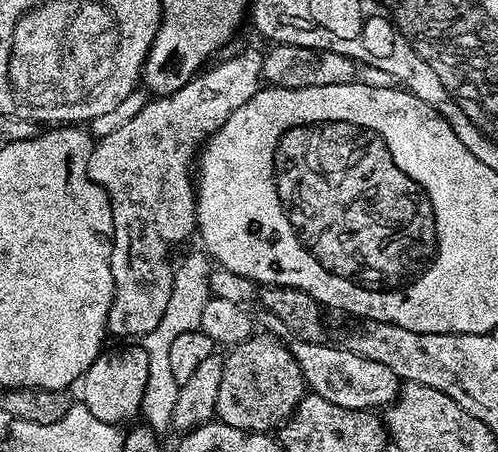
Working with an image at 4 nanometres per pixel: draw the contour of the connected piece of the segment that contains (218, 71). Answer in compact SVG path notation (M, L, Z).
M245 50L242 54L237 54L234 58L229 58L226 62L219 63L218 66L210 65L204 72L198 73L197 77L192 78L183 88L179 88L179 92L157 96L152 100L146 101L142 110L138 112L133 119L127 120L127 124L123 124L123 128L111 132L111 136L100 139L100 141L94 145L91 156L89 157L89 179L104 188L109 197L111 208L113 209L113 279L115 280L115 292L113 293L113 303L111 304L111 312L109 313L107 323L108 333L112 335L112 337L114 334L117 338L135 338L131 340L140 339L142 336L152 332L155 328L155 324L159 324L159 320L163 318L163 312L167 308L167 300L171 297L175 271L171 264L169 267L169 253L172 252L173 246L179 245L189 233L191 235L194 233L197 224L195 159L198 157L199 151L204 147L205 143L212 138L216 130L227 120L227 116L231 116L231 112L235 112L235 108L247 104L247 100L251 100L251 96L255 96L255 92L263 82L261 69L264 63L265 54L262 53L262 51Z

